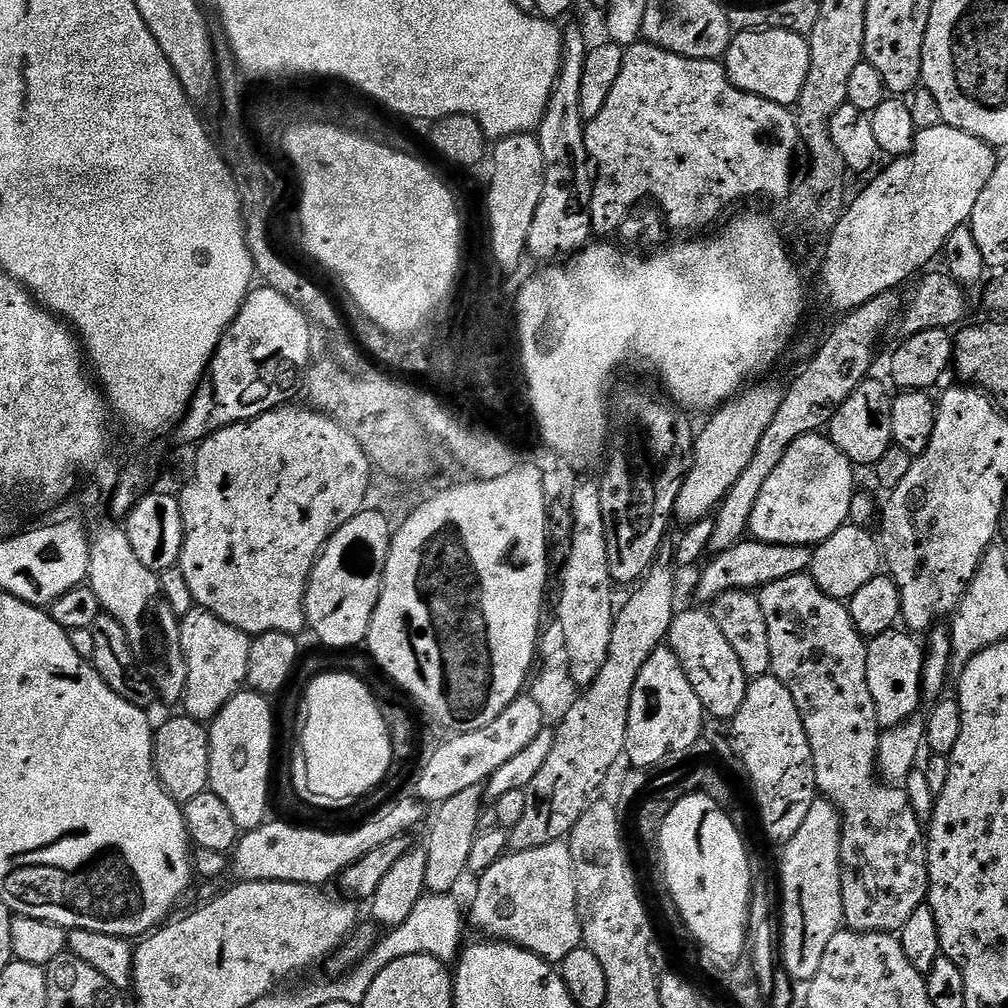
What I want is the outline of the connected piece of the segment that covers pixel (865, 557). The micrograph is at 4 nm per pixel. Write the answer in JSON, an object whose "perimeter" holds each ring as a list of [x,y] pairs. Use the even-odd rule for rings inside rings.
{"perimeter":[[[855,522],[843,524],[830,538],[812,548],[812,567],[810,575],[813,582],[830,598],[841,602],[852,599],[870,578],[881,575],[882,549],[880,541],[864,528],[859,528]]]}

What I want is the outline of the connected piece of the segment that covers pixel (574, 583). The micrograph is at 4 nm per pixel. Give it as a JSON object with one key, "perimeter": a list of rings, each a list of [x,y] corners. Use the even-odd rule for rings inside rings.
{"perimeter":[[[594,478],[577,481],[571,489],[571,496],[572,534],[562,570],[555,619],[566,637],[569,674],[578,688],[585,688],[594,682],[606,662],[616,606],[612,604],[614,581],[609,572],[600,483]]]}

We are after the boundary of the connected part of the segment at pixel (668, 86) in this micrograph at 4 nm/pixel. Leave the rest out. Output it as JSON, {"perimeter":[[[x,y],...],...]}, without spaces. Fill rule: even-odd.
{"perimeter":[[[647,42],[627,45],[624,61],[622,62],[622,74],[618,74],[618,82],[614,82],[614,87],[610,90],[610,95],[606,97],[606,102],[603,104],[598,118],[585,123],[584,141],[588,151],[588,160],[591,163],[596,163],[592,182],[592,201],[590,202],[588,213],[592,216],[592,231],[600,238],[611,237],[608,235],[611,232],[613,235],[619,229],[620,223],[627,218],[629,212],[633,211],[641,202],[647,201],[644,200],[647,196],[652,199],[649,201],[655,202],[658,205],[667,227],[671,231],[673,228],[676,232],[684,232],[680,234],[700,232],[703,228],[710,227],[727,208],[734,207],[739,200],[752,200],[755,196],[765,196],[768,200],[787,201],[794,183],[792,167],[796,164],[796,151],[799,153],[802,148],[798,126],[796,125],[796,117],[791,107],[779,104],[778,102],[770,102],[766,98],[744,92],[740,88],[735,88],[720,60],[682,58],[678,54],[667,52]]]}

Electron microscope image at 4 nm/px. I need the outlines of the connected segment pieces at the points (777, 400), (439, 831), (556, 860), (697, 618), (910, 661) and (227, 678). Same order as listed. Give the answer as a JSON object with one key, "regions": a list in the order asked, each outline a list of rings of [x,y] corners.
{"regions":[[[[755,384],[745,387],[737,396],[719,405],[709,415],[713,416],[705,422],[704,429],[695,433],[692,467],[688,469],[676,499],[674,516],[677,521],[681,520],[681,525],[696,524],[716,512],[730,486],[734,486],[742,470],[750,466],[754,450],[758,450],[758,442],[762,442],[762,434],[766,434],[770,422],[774,422],[774,414],[778,414],[778,406],[782,406],[785,389],[776,384]]],[[[480,788],[462,790],[462,794],[454,794],[446,802],[442,802],[430,816],[427,825],[428,844],[424,848],[426,854],[426,874],[428,875],[427,891],[429,893],[451,893],[452,887],[468,872],[470,849],[474,847],[474,838],[478,832],[478,818],[482,811],[482,792]]],[[[557,842],[547,844],[546,846],[538,846],[534,850],[522,850],[521,852],[509,851],[500,857],[498,862],[494,862],[494,866],[490,866],[490,870],[479,873],[476,884],[476,897],[472,900],[472,920],[470,916],[470,924],[481,932],[481,937],[505,944],[517,944],[519,948],[524,948],[528,952],[533,952],[536,956],[541,956],[543,960],[549,962],[562,962],[566,958],[566,954],[570,954],[570,950],[581,947],[584,935],[580,929],[580,915],[578,914],[578,906],[576,905],[576,875],[574,874],[574,858],[570,854],[567,843]]],[[[696,608],[689,612],[677,611],[666,644],[678,662],[682,662],[682,670],[686,670],[686,678],[690,678],[690,686],[694,686],[694,694],[698,694],[705,713],[711,719],[713,716],[716,720],[731,721],[738,714],[738,706],[742,706],[742,698],[746,698],[750,678],[742,670],[742,662],[738,662],[730,642],[726,642],[722,630],[718,630],[711,611],[699,612]]],[[[893,630],[883,632],[881,636],[871,637],[867,641],[868,657],[866,658],[866,682],[870,686],[870,694],[874,700],[875,710],[878,714],[880,726],[892,728],[894,725],[901,724],[902,721],[908,720],[919,711],[919,704],[922,704],[923,687],[922,666],[924,665],[925,649],[922,647],[915,635],[909,634],[904,630]]],[[[199,606],[192,607],[185,616],[179,617],[179,622],[182,658],[186,660],[182,712],[195,720],[211,722],[222,706],[226,706],[226,702],[237,696],[248,683],[253,637]]]]}

